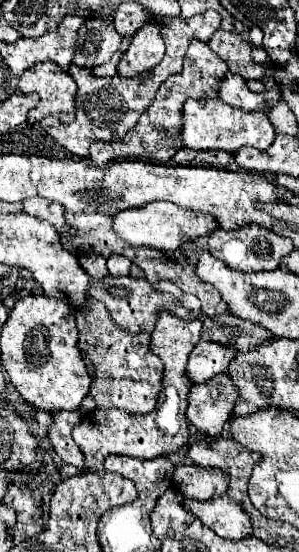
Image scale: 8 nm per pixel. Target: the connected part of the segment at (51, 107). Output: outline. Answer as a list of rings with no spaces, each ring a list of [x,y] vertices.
[[[46,61],[29,67],[21,75],[18,89],[33,90],[39,93],[41,101],[29,111],[29,121],[41,121],[47,115],[57,117],[61,123],[75,121],[75,91],[77,85],[73,77],[63,71],[57,63]]]

